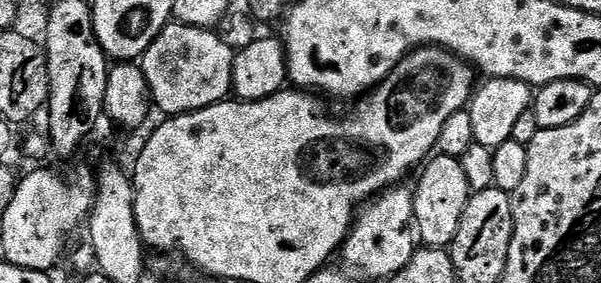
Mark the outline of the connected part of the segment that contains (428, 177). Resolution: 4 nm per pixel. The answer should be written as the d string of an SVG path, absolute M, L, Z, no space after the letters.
M438 153L432 155L420 171L421 178L414 189L414 225L420 241L426 247L447 248L460 228L461 214L471 197L468 179L458 158Z

